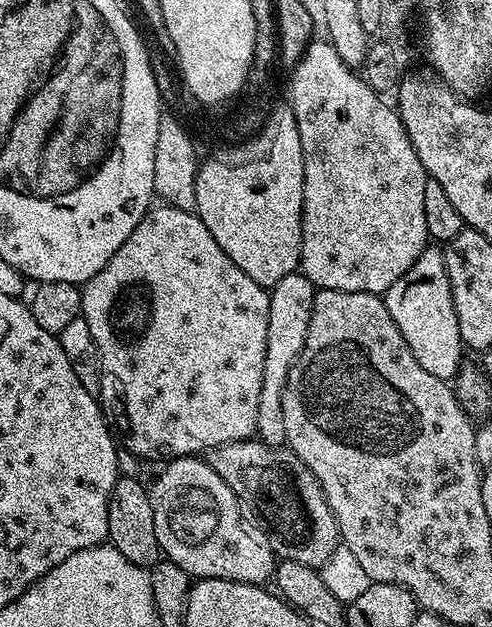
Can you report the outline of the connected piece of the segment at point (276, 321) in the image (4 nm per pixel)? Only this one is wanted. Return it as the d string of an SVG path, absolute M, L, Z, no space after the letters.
M305 274L282 276L278 284L270 287L270 324L266 330L266 364L262 364L262 396L258 396L258 420L256 434L259 441L268 446L284 446L287 443L286 420L282 417L282 396L290 368L298 360L310 332L312 302L318 287Z

